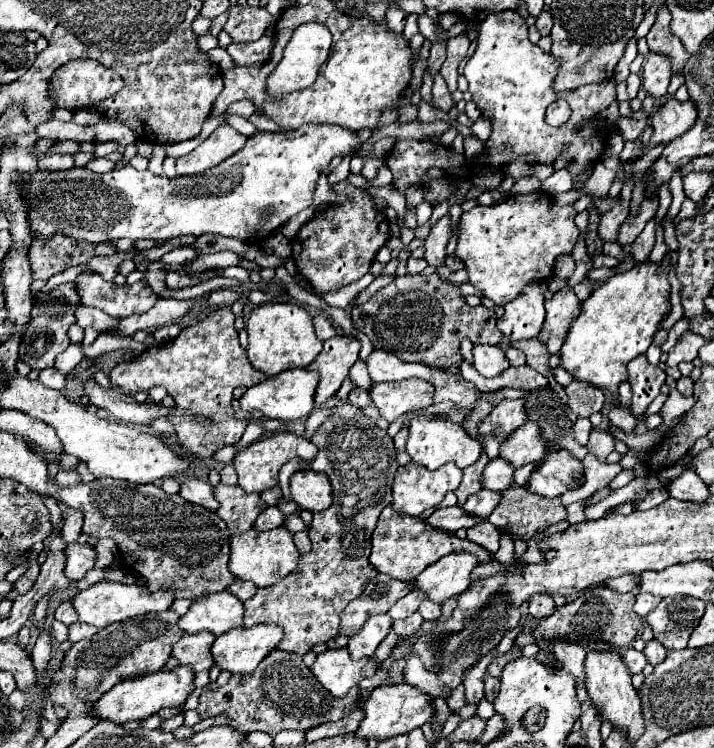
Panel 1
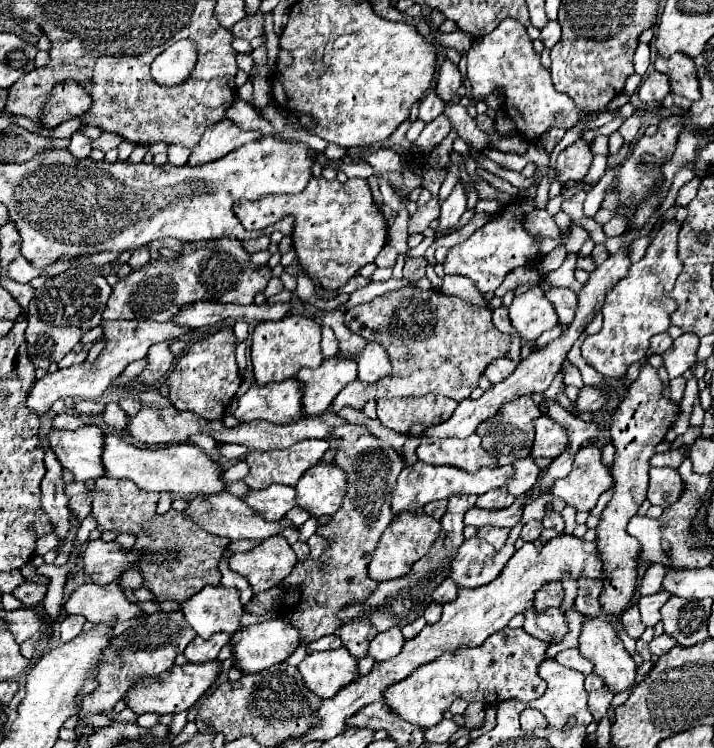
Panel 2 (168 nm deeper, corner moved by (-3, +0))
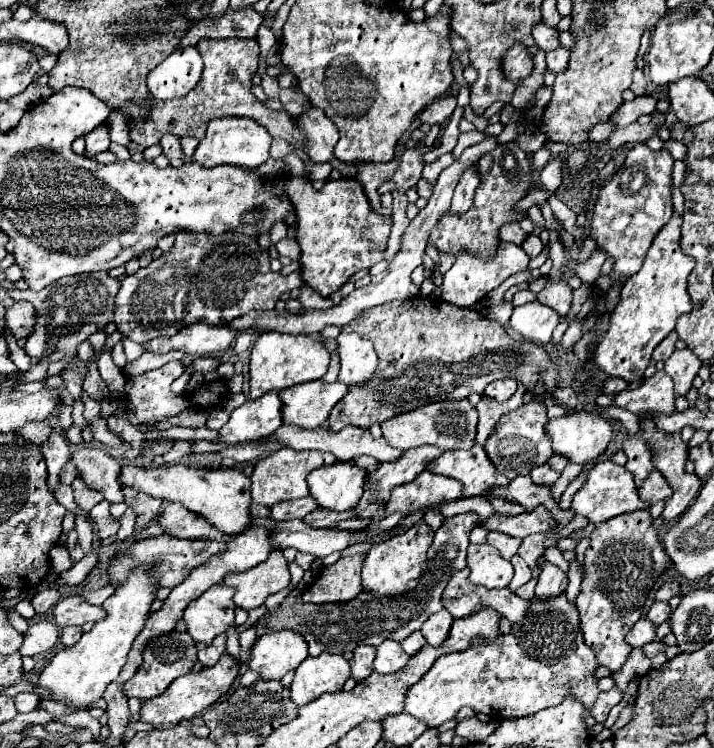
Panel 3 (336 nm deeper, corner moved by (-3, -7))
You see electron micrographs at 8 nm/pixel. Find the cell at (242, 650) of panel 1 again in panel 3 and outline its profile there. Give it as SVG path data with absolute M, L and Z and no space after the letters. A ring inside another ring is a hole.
M283 629L283 631L271 631L271 633L257 637L249 655L251 659L247 661L247 667L251 671L257 671L261 679L281 679L285 673L295 669L309 653L307 653L307 643L299 633Z

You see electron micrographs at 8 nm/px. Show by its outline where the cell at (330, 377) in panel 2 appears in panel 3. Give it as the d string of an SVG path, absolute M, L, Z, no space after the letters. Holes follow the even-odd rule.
M307 381L303 385L293 385L279 393L283 401L283 423L297 425L301 429L315 429L323 425L335 407L335 403L347 393L347 385L335 381L327 385L325 381Z

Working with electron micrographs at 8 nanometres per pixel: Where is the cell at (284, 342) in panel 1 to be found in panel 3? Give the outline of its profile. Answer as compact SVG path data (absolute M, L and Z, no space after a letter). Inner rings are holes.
M275 331L261 333L251 351L251 381L249 381L249 397L259 399L267 391L283 391L291 385L321 379L329 367L329 351L325 345L307 335L283 335Z

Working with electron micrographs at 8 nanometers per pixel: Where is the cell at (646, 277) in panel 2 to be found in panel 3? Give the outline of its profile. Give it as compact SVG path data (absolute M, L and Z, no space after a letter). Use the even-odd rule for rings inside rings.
M673 213L671 221L655 235L639 273L625 281L619 295L619 303L611 311L609 329L593 351L593 363L609 377L639 381L649 365L653 349L675 329L677 317L681 313L691 311L691 299L687 295L687 277L695 261L683 255L679 239L681 215Z

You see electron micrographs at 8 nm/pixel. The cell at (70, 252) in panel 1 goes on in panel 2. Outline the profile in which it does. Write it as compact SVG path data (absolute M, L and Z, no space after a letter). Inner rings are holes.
M23 256L15 258L15 260L9 264L7 272L9 272L9 276L11 276L13 280L23 282L23 284L27 284L29 280L33 280L35 276L41 274L41 270L35 270L35 268L33 268L33 266L23 258Z

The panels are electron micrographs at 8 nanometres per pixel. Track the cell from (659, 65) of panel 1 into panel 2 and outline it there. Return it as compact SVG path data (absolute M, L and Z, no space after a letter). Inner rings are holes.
M651 72L649 76L645 76L645 80L641 82L637 90L637 96L641 102L651 102L651 100L661 102L667 94L669 94L667 78L663 78L663 74L659 72Z

